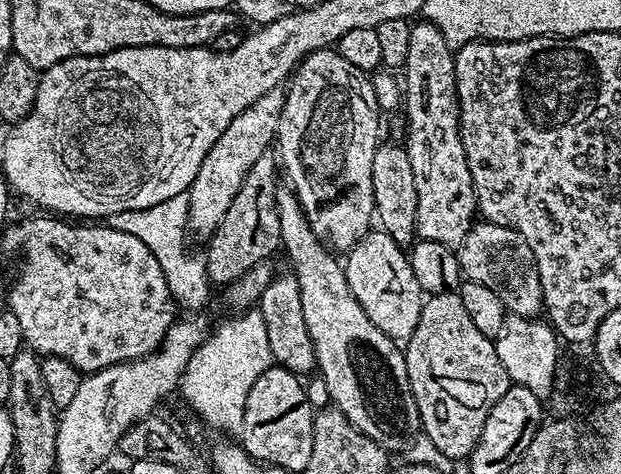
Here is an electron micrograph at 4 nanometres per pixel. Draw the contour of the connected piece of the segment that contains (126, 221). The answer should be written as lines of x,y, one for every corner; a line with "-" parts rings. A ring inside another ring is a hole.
187,193
168,196
168,200
160,200
160,204
152,204
152,208
140,208
132,212
116,212
110,215
108,224
120,232
128,232
128,236
136,236
148,244
148,252
156,256
160,268
166,277
170,289
170,297
179,307
198,306
210,298
212,283
206,275
206,259
201,253
190,254
190,246
186,243
189,224
189,196

